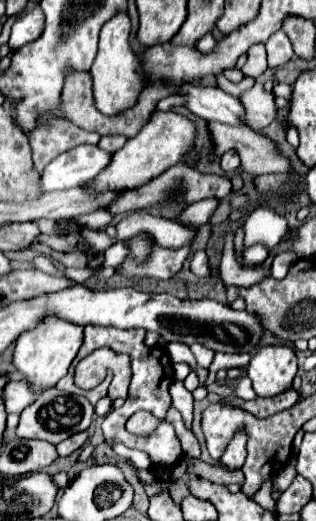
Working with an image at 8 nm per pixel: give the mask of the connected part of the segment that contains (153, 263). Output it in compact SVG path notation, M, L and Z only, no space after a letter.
M152 241L150 257L144 263L138 263L129 256L122 263L122 273L148 275L154 279L172 279L180 271L188 255L190 255L190 245L184 245L180 249L166 249L166 247L160 247L156 241Z

